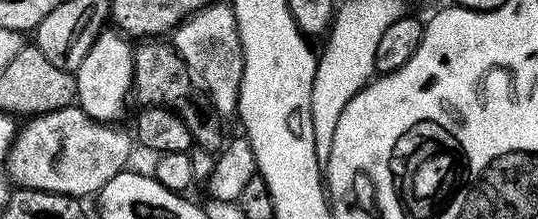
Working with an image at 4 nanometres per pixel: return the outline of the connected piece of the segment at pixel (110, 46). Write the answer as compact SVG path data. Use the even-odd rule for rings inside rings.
M106 28L100 35L98 36L98 40L94 40L94 44L90 48L90 52L86 52L86 60L82 60L82 64L79 68L74 71L76 76L76 102L78 103L81 110L85 110L85 112L92 117L94 120L98 120L99 122L106 122L109 124L119 123L121 120L120 117L124 114L124 109L128 106L128 98L130 102L130 95L132 94L132 77L134 76L134 46L131 41L125 35L121 34L119 30L115 28Z

